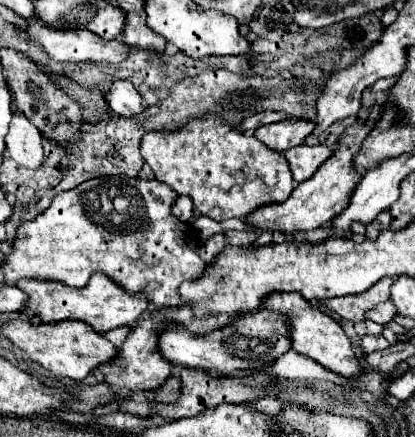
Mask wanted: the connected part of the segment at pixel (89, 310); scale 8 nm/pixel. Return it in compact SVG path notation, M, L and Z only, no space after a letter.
M93 274L89 284L83 288L71 288L57 280L37 280L37 278L21 278L17 282L27 294L25 308L31 308L41 322L59 322L59 320L81 320L89 324L99 334L115 330L119 326L133 326L137 324L139 316L147 310L147 298L139 298L139 294L123 294L115 282L107 282L103 274Z

